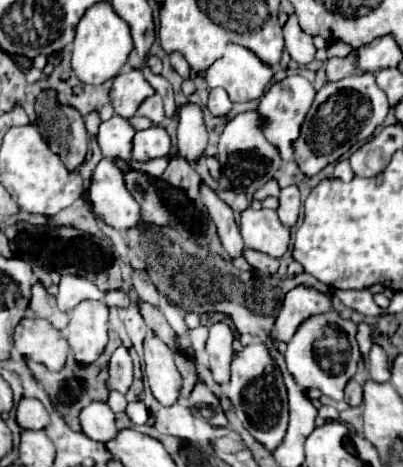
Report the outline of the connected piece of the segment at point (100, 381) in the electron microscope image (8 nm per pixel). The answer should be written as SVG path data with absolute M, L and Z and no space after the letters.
M111 333L111 341L109 341L107 351L105 351L95 363L91 363L89 367L77 367L77 361L73 359L73 355L69 355L65 367L63 367L61 371L57 371L57 373L49 371L47 367L41 367L41 363L29 363L29 369L33 371L35 379L37 379L37 381L43 385L43 389L49 393L51 403L55 405L57 413L65 419L65 423L67 423L73 431L83 433L83 429L81 429L81 425L79 425L79 413L81 413L83 407L87 407L87 405L93 403L93 401L107 401L107 397L109 397L109 389L107 389L107 377L109 377L109 375L107 375L107 365L109 365L111 353L113 353L119 345L121 345L121 339L119 339L115 333Z

